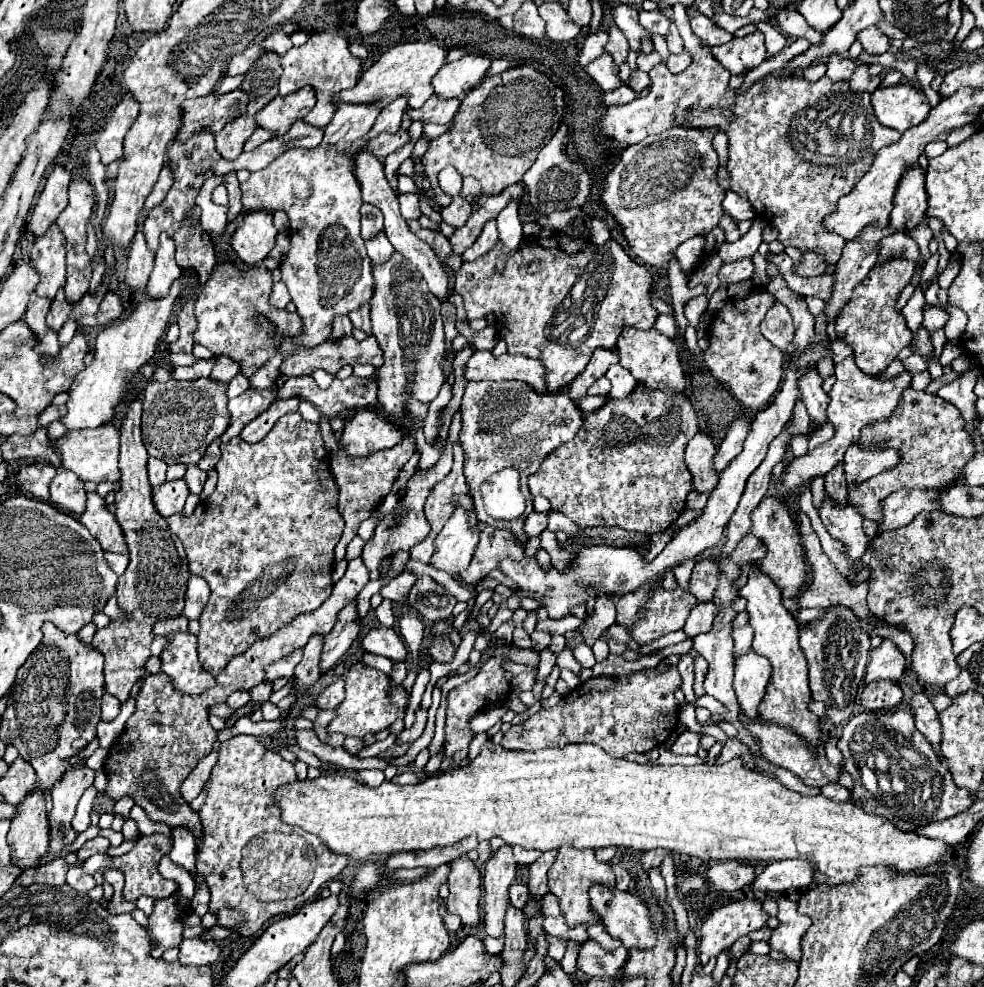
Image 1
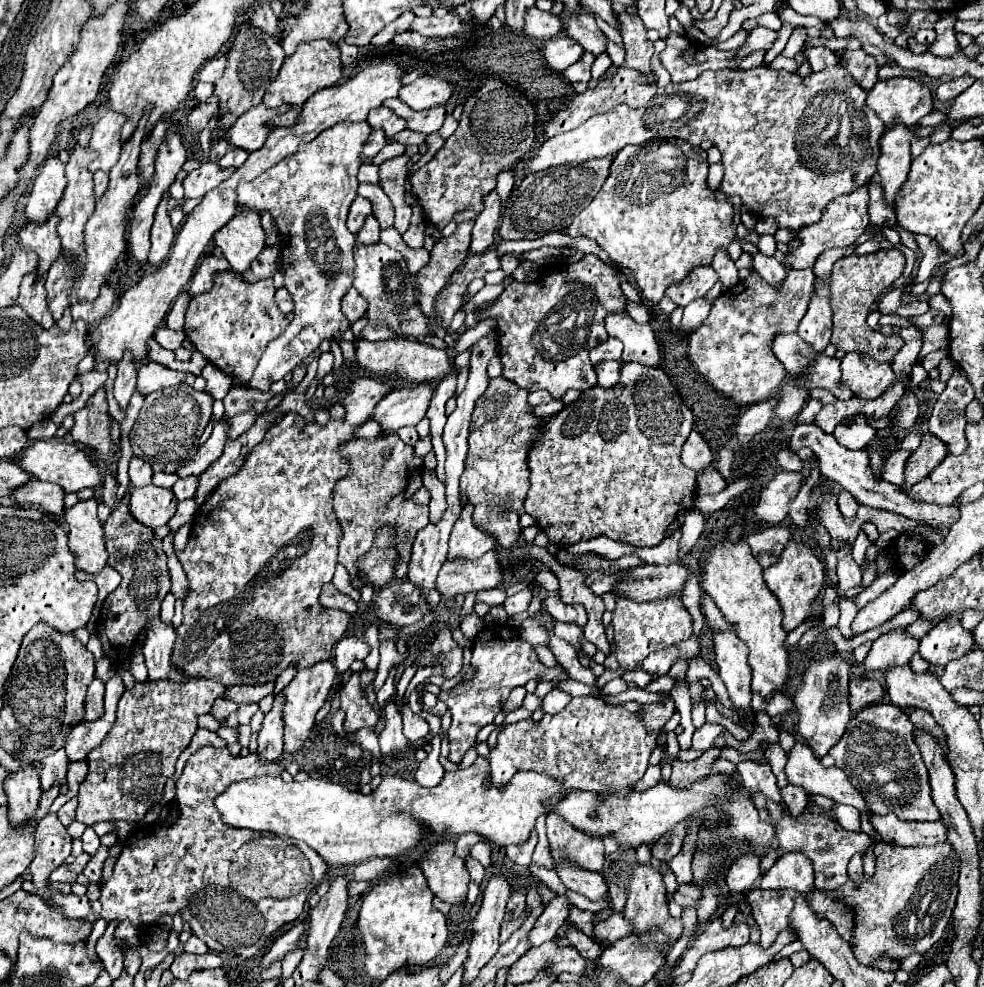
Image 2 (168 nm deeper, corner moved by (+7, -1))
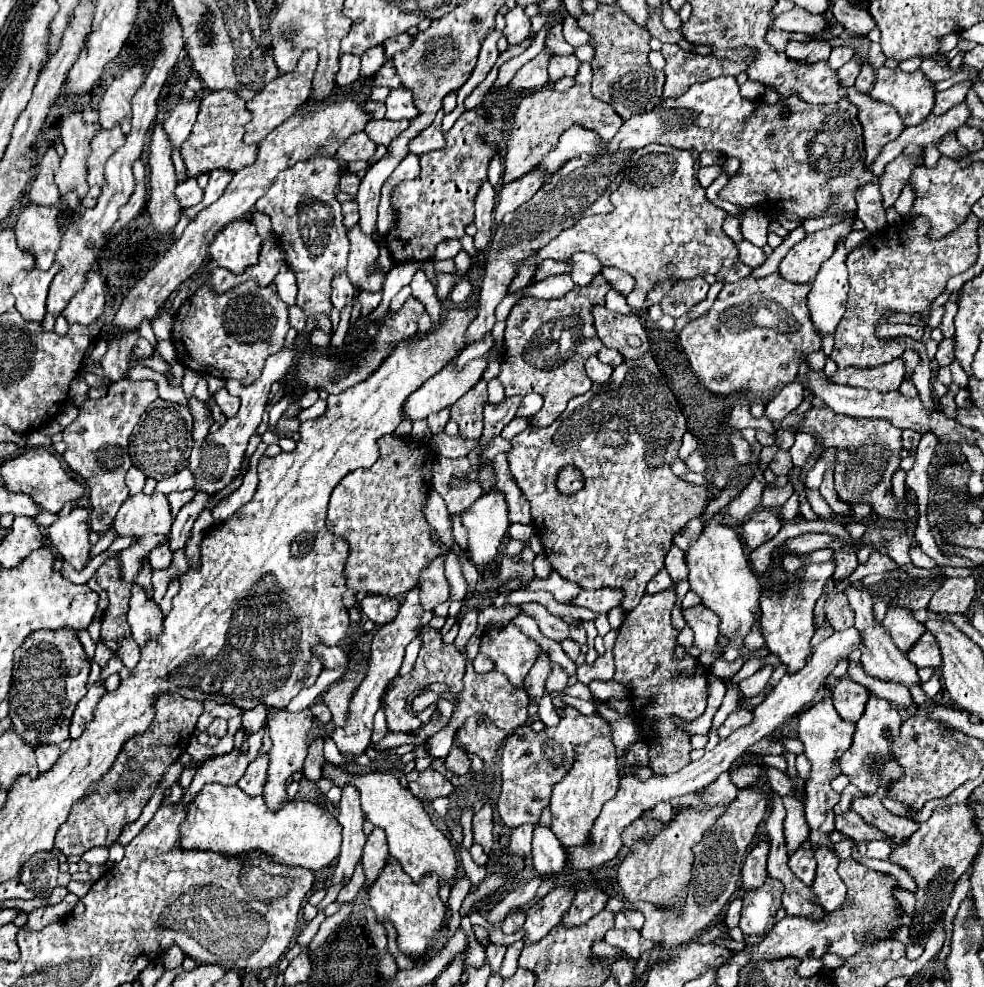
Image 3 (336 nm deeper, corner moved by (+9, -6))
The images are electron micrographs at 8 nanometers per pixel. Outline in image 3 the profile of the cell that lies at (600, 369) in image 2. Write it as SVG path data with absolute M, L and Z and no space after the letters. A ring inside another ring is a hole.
M591 356L587 362L585 362L585 370L587 370L587 376L595 382L595 384L603 384L603 382L609 382L611 378L611 372L613 368L599 362L597 356Z

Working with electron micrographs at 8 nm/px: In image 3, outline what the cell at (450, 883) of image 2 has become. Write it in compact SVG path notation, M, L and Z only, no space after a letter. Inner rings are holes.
M325 764L323 776L335 780L337 786L353 784L357 786L361 794L361 808L365 818L369 818L375 826L383 828L389 842L389 854L403 866L403 870L413 876L425 876L425 874L437 874L441 884L455 884L457 880L457 858L453 852L453 846L449 838L437 830L429 818L429 814L423 810L423 804L417 796L411 794L409 788L403 788L399 784L397 774L385 774L385 772L357 772L347 774L337 770L331 764Z

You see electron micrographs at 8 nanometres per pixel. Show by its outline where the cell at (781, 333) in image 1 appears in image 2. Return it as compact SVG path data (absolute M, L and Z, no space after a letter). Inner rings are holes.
M787 333L787 335L775 337L771 349L773 349L775 357L785 365L785 369L789 371L789 375L801 383L801 387L805 387L809 391L815 389L815 387L827 389L827 391L831 391L835 395L837 401L847 401L847 399L855 397L855 393L847 385L843 385L843 381L841 381L841 369L839 369L841 361L835 359L835 357L827 357L825 353L817 353L797 333Z

